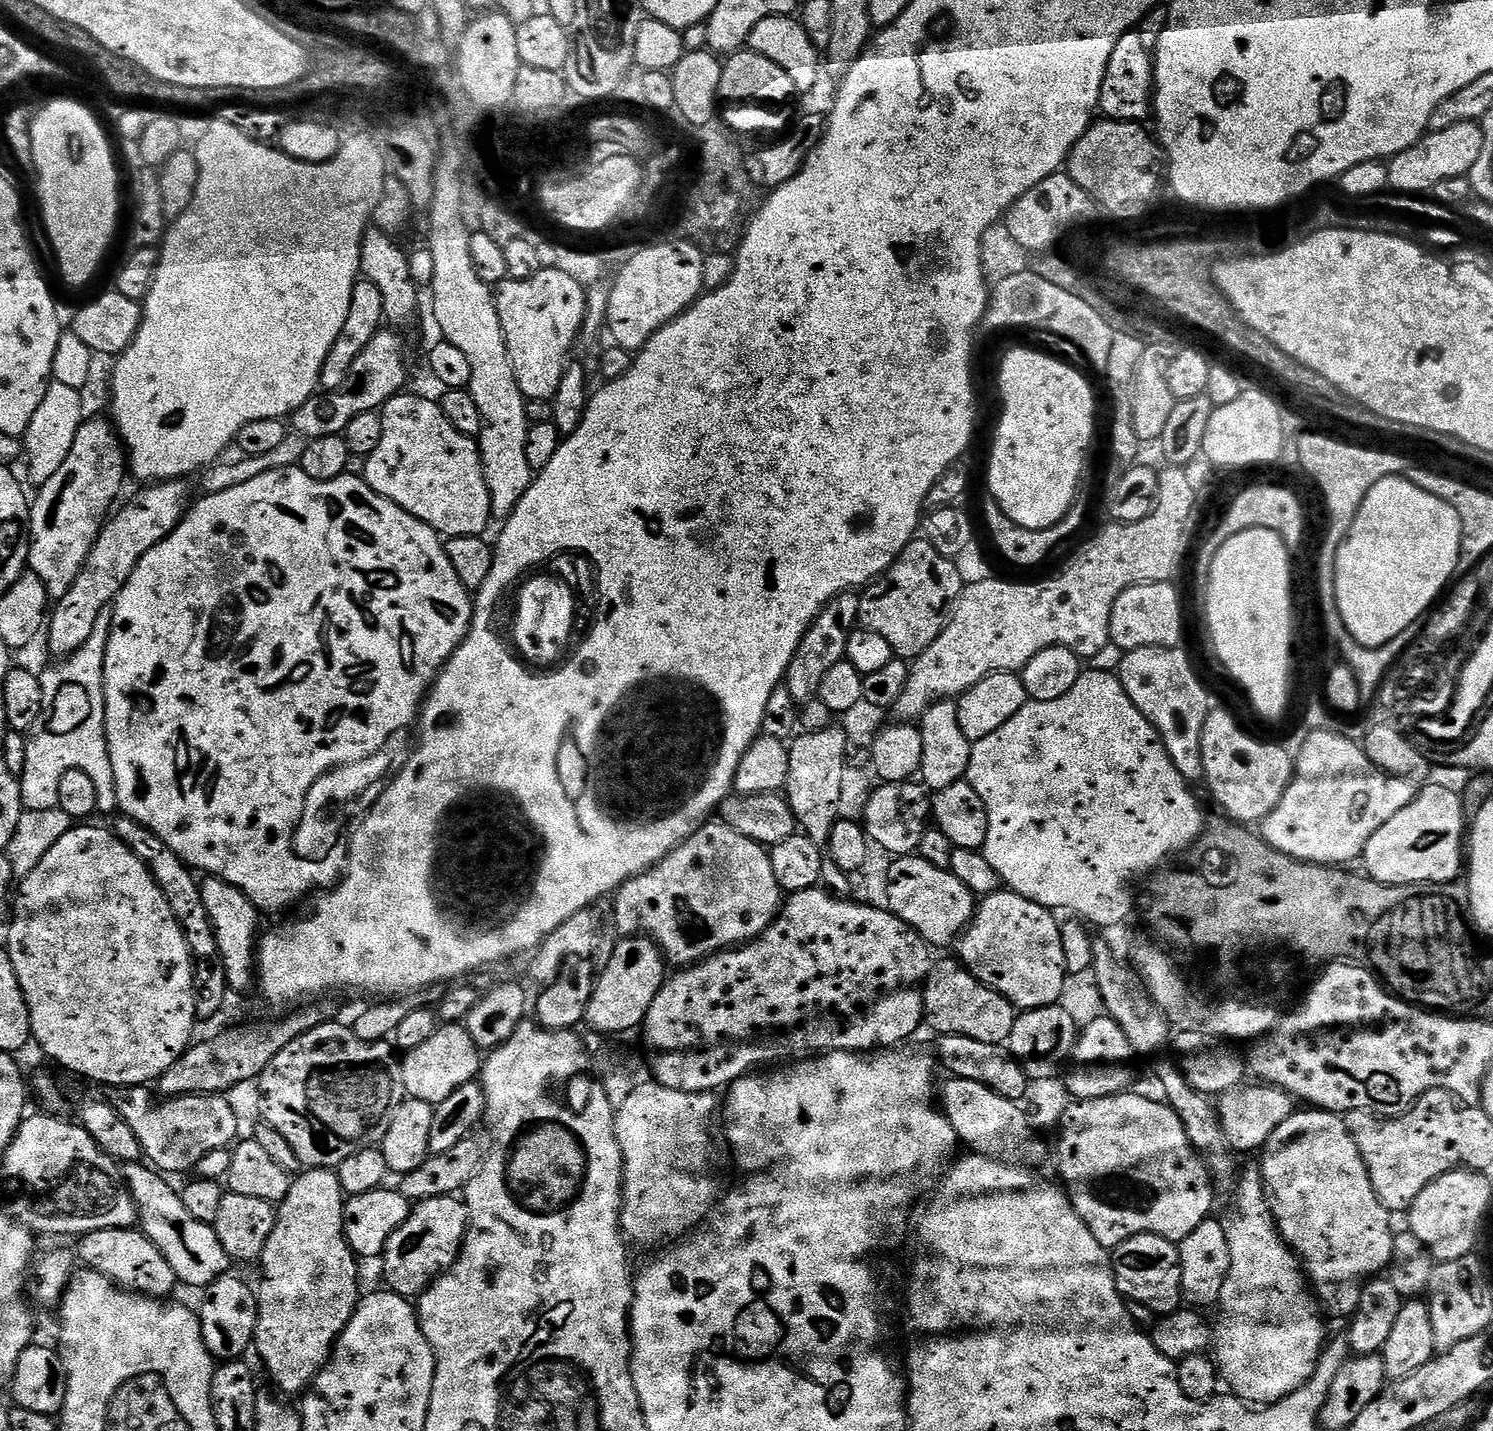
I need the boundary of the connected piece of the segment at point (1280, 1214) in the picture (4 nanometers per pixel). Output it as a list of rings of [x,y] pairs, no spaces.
[[[1297,1110],[1293,1112],[1274,1134],[1270,1134],[1264,1143],[1262,1157],[1262,1175],[1264,1191],[1268,1193],[1268,1202],[1272,1217],[1276,1219],[1276,1228],[1280,1231],[1288,1247],[1296,1253],[1319,1307],[1329,1317],[1345,1316],[1351,1318],[1356,1314],[1356,1307],[1364,1293],[1364,1285],[1369,1280],[1379,1277],[1380,1272],[1389,1267],[1394,1250],[1393,1217],[1388,1208],[1382,1206],[1374,1190],[1374,1182],[1368,1173],[1366,1162],[1358,1150],[1358,1142],[1348,1129],[1347,1119],[1343,1115],[1323,1110]]]

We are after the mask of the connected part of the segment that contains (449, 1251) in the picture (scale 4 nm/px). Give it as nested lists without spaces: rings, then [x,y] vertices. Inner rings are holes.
[[[439,1196],[429,1200],[421,1200],[409,1211],[406,1222],[390,1234],[390,1242],[386,1242],[382,1263],[384,1263],[384,1280],[391,1291],[405,1298],[419,1297],[439,1276],[450,1271],[460,1257],[460,1249],[464,1247],[464,1237],[468,1235],[470,1213],[468,1205],[456,1196]]]

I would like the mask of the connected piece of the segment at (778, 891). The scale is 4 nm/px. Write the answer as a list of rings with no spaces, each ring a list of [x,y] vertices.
[[[709,822],[689,840],[682,841],[669,856],[617,888],[615,900],[616,905],[610,912],[616,915],[614,928],[621,932],[621,937],[649,937],[660,945],[669,965],[691,966],[762,935],[781,910],[782,889],[778,878],[774,878],[772,858],[765,845],[746,838],[746,834],[738,834],[738,830],[728,824]]]

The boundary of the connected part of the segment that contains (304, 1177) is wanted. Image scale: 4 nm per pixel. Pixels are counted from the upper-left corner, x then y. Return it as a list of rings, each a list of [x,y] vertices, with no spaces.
[[[310,1168],[301,1171],[299,1175],[289,1183],[286,1198],[279,1201],[278,1219],[274,1226],[274,1234],[270,1234],[270,1238],[264,1247],[264,1253],[262,1253],[259,1258],[259,1267],[264,1267],[264,1281],[261,1282],[260,1288],[258,1284],[258,1307],[260,1309],[260,1316],[256,1320],[254,1352],[260,1355],[260,1360],[264,1363],[264,1368],[268,1371],[269,1378],[277,1384],[275,1387],[279,1389],[281,1393],[297,1392],[297,1394],[303,1394],[308,1391],[316,1375],[324,1369],[324,1365],[327,1364],[329,1358],[331,1358],[332,1350],[336,1346],[336,1339],[342,1334],[342,1330],[346,1330],[346,1326],[350,1322],[350,1318],[354,1314],[357,1304],[360,1303],[362,1289],[360,1289],[360,1268],[356,1265],[356,1263],[358,1263],[358,1257],[348,1244],[348,1239],[344,1233],[345,1203],[346,1197],[342,1186],[338,1182],[335,1171],[327,1168]]]

